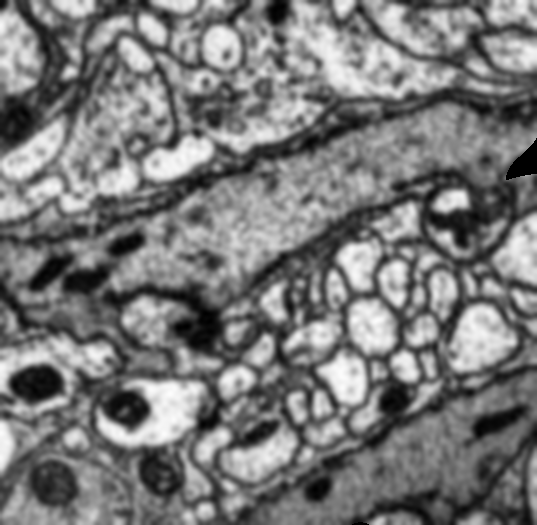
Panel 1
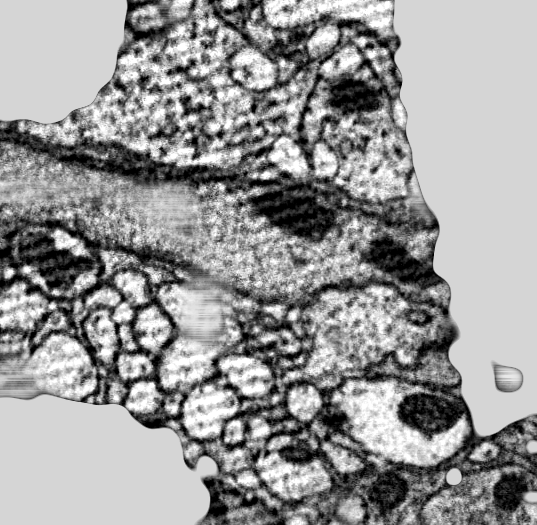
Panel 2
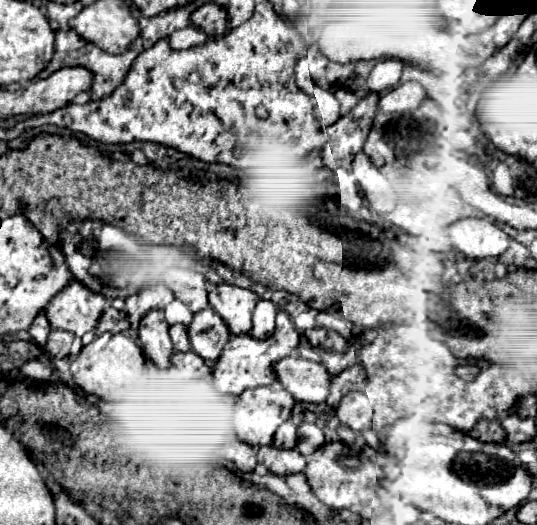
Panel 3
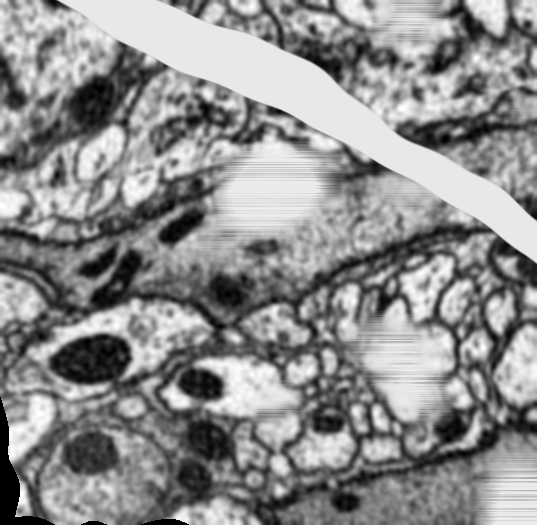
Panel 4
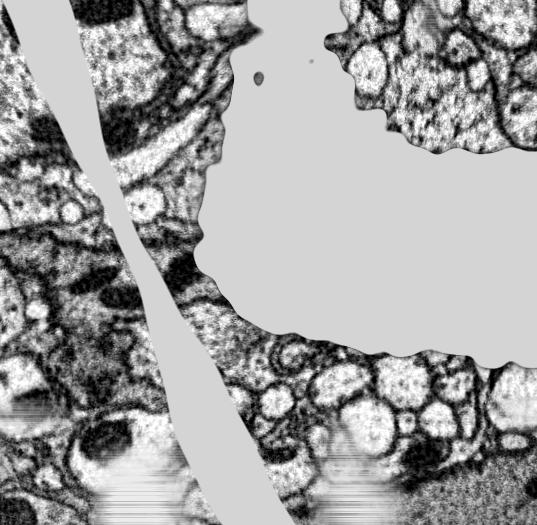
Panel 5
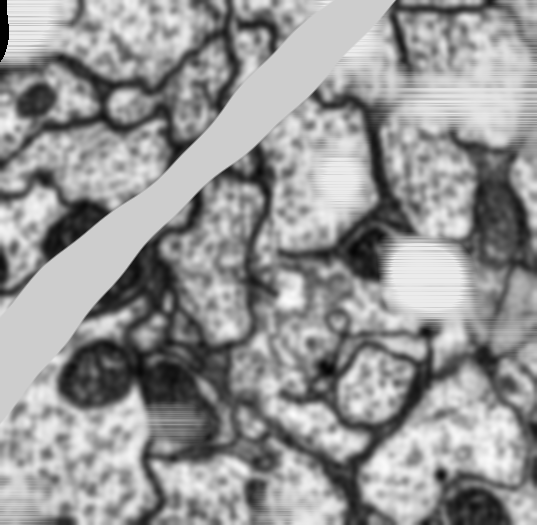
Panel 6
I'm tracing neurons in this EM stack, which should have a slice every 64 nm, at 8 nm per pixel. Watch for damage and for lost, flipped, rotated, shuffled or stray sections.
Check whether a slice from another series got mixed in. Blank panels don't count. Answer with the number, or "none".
6

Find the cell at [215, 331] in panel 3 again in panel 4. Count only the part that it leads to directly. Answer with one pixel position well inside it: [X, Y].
[454, 304]

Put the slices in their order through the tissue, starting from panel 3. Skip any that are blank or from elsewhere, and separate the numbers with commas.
3, 2, 5, 1, 4

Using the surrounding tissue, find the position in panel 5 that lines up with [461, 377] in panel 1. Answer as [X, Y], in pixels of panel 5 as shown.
[504, 438]

